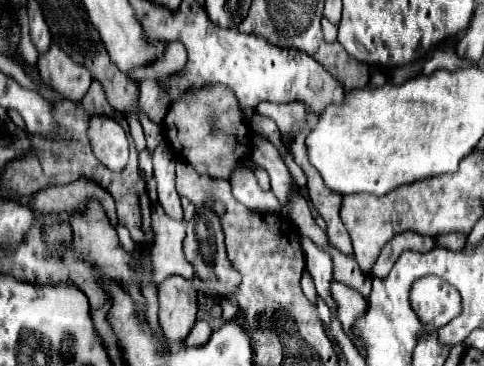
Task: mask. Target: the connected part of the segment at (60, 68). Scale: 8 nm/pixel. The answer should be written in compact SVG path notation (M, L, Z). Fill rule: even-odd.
M55 43L45 55L39 57L37 69L45 85L74 103L83 99L92 83L89 71L73 63L73 59L69 59L69 55L65 55Z

